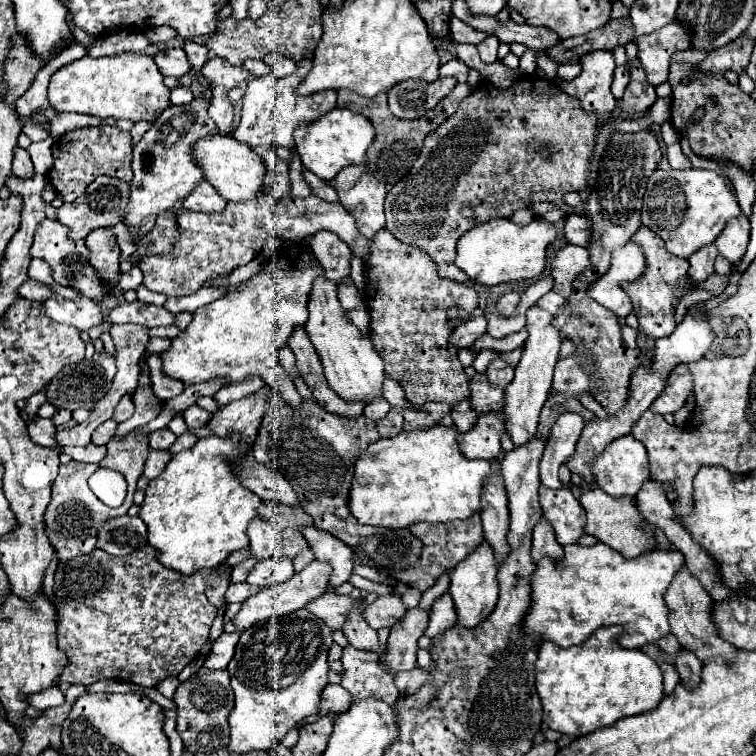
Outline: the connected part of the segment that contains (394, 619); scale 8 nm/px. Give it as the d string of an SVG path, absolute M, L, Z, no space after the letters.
M390 591L388 595L378 597L372 605L366 607L364 619L372 629L382 629L382 627L392 627L396 625L404 615L406 615L406 605L402 603L402 595L396 591Z

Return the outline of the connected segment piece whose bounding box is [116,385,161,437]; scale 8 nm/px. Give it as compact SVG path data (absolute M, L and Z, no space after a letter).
M144 385L144 387L136 387L134 391L134 405L136 405L136 413L118 425L118 437L122 437L124 433L132 431L134 427L142 427L146 425L148 421L152 421L154 417L157 417L161 410L159 399L154 395L152 387L150 385Z

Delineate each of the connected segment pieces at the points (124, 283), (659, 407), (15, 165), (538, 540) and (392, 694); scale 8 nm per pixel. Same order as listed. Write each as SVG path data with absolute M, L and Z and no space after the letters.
M134 265L128 273L120 275L120 283L118 283L120 289L128 291L128 289L138 289L140 285L142 285L142 271L138 265Z
M682 363L670 373L664 393L650 405L650 409L660 415L676 413L680 407L686 405L692 391L694 391L694 379L692 379L690 367L686 363Z
M16 147L12 161L12 172L16 177L34 177L34 167L32 167L32 159L28 155L26 149Z
M544 519L538 521L538 525L534 527L534 537L532 537L532 561L538 563L542 557L552 557L556 561L564 557L562 545L558 545L558 541L554 539L552 527Z
M350 645L344 647L342 651L342 665L344 673L341 674L341 685L352 693L352 701L360 701L360 697L368 697L368 693L376 693L376 697L384 697L384 701L396 701L398 699L398 687L394 685L394 676L392 673L382 669L378 659L370 660L370 655L366 651L354 649Z

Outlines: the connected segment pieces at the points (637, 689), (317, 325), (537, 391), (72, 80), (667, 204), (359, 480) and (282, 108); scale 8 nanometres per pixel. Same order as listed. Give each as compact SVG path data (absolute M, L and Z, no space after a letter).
M612 625L612 627L596 629L588 641L566 647L566 649L552 641L540 643L542 653L538 655L538 661L536 661L536 689L538 689L538 697L544 711L542 719L550 729L570 737L582 737L582 735L594 733L596 729L610 727L622 717L650 711L662 701L664 691L662 691L660 667L642 651L620 647L618 637L622 633L624 633L622 625Z
M320 277L320 281L314 281L312 285L312 297L308 299L308 311L310 317L304 325L312 345L316 347L328 385L344 399L344 401L362 401L372 403L382 397L384 387L384 361L376 353L372 341L368 335L362 335L352 323L344 321L344 309L340 307L340 301L336 297L336 283Z
M532 305L526 313L528 339L524 343L524 353L522 353L522 359L516 367L516 375L514 375L512 383L504 389L506 391L506 405L504 405L506 429L508 429L508 435L512 437L514 445L528 441L528 437L532 437L532 433L536 433L540 409L546 403L550 387L552 387L554 365L558 361L560 345L562 345L562 339L564 339L562 331L556 329L552 325L552 321L554 321L554 315L540 309L538 305Z
M122 53L114 57L82 57L60 67L48 87L48 101L56 111L74 111L96 117L114 117L130 121L154 121L170 107L170 87L164 85L158 65L148 55Z
M656 169L646 185L642 225L660 235L670 253L688 259L698 249L712 245L728 219L740 217L742 209L730 181L708 169Z
M434 425L430 429L404 431L392 439L374 441L356 461L356 473L350 489L350 509L358 523L378 525L388 529L410 527L418 521L428 523L448 523L454 519L468 519L482 509L480 497L486 477L494 475L492 463L488 459L466 459L458 445L460 431L456 425L444 427Z
M304 59L298 65L298 71L284 77L284 79L272 79L272 75L252 79L248 83L246 95L242 99L240 125L234 131L234 137L238 141L244 141L244 143L252 145L252 147L264 145L264 147L294 149L294 137L292 135L302 123L316 121L324 113L336 109L336 93L316 93L316 97L296 97L296 87L308 75L310 67L312 67L312 61Z

